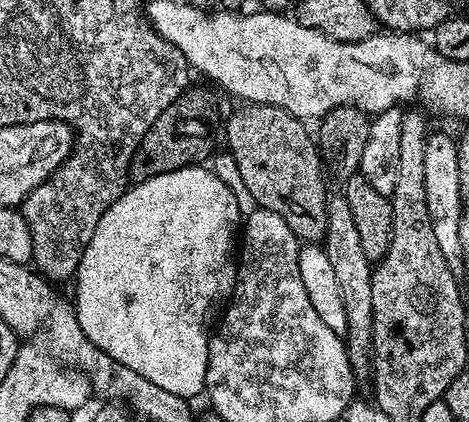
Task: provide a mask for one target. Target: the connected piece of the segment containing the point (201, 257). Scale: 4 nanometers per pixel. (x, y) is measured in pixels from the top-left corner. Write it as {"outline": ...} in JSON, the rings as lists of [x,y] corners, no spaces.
{"outline":[[[206,165],[186,166],[173,172],[165,172],[161,176],[153,176],[144,182],[136,182],[124,190],[123,195],[101,216],[97,228],[93,228],[93,240],[85,248],[79,266],[75,270],[73,285],[75,298],[73,305],[75,315],[85,332],[85,336],[101,352],[105,352],[117,364],[137,372],[137,376],[145,376],[149,384],[157,384],[157,388],[165,388],[165,392],[173,392],[173,396],[181,396],[188,400],[206,391],[205,372],[209,364],[209,344],[213,327],[220,317],[221,311],[228,305],[235,292],[235,271],[237,269],[237,235],[241,230],[241,214],[239,218],[239,202],[235,194],[214,174],[206,170]]]}

